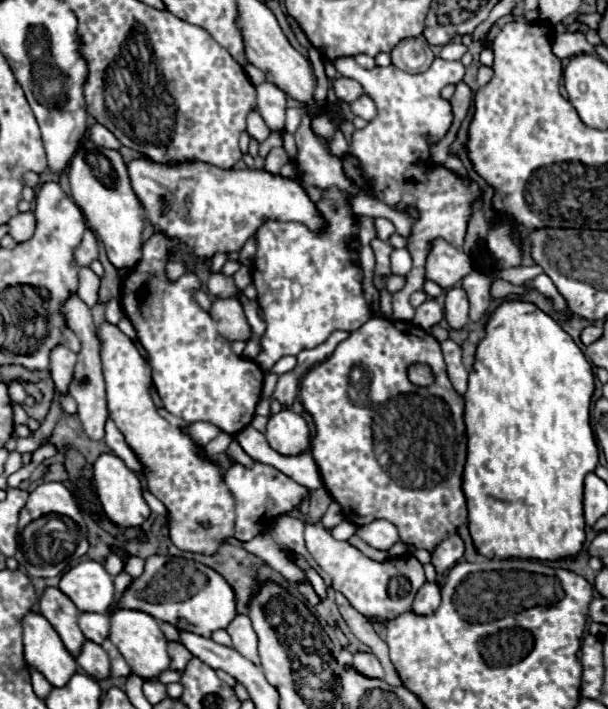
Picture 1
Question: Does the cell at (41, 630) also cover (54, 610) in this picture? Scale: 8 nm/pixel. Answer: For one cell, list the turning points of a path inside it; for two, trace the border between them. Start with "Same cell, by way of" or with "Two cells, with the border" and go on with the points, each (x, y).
Two cells, with the border (36, 610), (57, 631), (57, 635), (61, 638), (71, 657), (76, 658)

